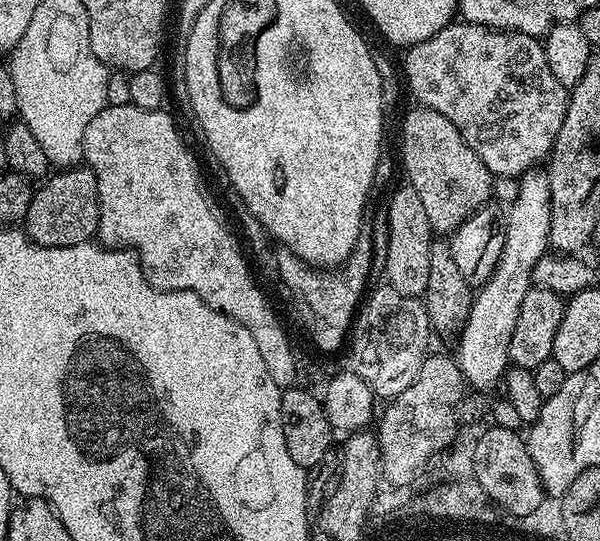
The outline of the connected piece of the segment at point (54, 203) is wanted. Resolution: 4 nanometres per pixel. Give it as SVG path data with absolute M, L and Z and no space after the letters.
M73 167L53 172L35 190L22 222L30 240L42 247L70 247L92 241L100 228L100 204L96 177L87 167Z

